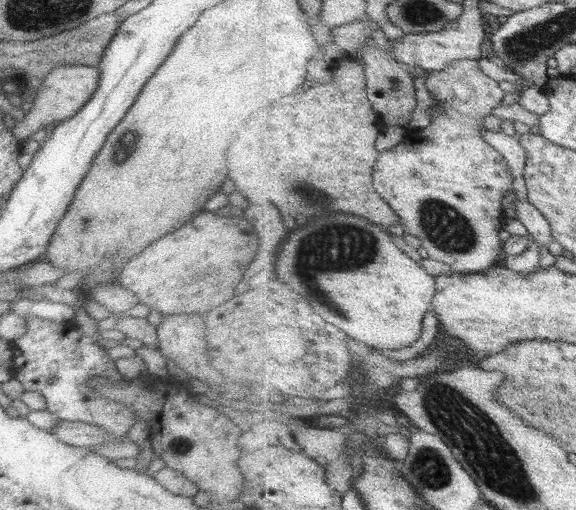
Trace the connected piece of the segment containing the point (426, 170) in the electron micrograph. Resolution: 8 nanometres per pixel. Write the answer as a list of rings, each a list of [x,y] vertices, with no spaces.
[[[478,59],[454,61],[448,69],[430,72],[429,74],[430,77],[428,77],[426,84],[434,98],[434,107],[436,107],[436,110],[440,111],[441,114],[434,117],[429,126],[416,132],[414,153],[400,153],[400,151],[394,153],[393,149],[381,153],[380,159],[375,166],[375,186],[377,187],[378,193],[380,193],[380,195],[382,195],[382,197],[398,212],[398,215],[402,217],[404,227],[408,229],[406,232],[418,237],[422,247],[428,251],[432,259],[451,266],[455,272],[478,274],[494,268],[496,263],[498,263],[498,259],[500,259],[500,255],[502,255],[500,251],[505,249],[506,242],[502,237],[498,236],[502,233],[502,229],[505,229],[506,221],[508,220],[506,214],[504,214],[502,203],[504,203],[506,193],[508,193],[510,189],[513,191],[516,189],[516,175],[514,175],[510,163],[508,163],[504,155],[493,145],[490,145],[490,143],[486,141],[486,137],[484,137],[484,130],[486,130],[483,124],[484,117],[488,117],[488,115],[494,113],[494,108],[504,101],[506,91],[500,87],[500,83],[498,83],[496,79],[488,77],[488,75],[482,71]]]

